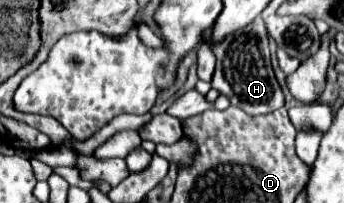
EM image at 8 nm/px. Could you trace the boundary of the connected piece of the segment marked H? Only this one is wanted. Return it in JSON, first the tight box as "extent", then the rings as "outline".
{"extent":[211,17,285,115],"outline":[[[257,17],[247,27],[235,31],[233,35],[225,37],[223,43],[215,45],[213,49],[217,57],[217,67],[213,73],[211,85],[229,97],[231,105],[247,111],[249,115],[261,115],[271,113],[279,107],[283,107],[285,97],[281,91],[281,85],[273,73],[271,67],[271,53],[269,53],[269,35],[267,27],[261,17]]]}

